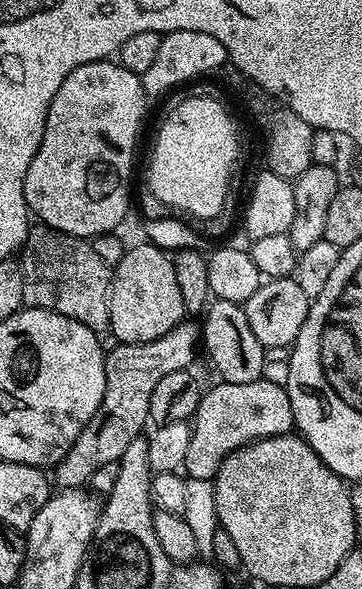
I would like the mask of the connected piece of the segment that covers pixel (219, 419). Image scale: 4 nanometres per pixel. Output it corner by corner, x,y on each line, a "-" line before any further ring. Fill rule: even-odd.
266,378
248,382
243,385
217,382
216,386
206,389
198,402
197,409
192,416
192,430
188,451
182,469
189,479
213,480
217,471
217,464
222,463
231,452
254,443
258,439
267,439
269,436
287,435
294,427
294,414
292,413
291,399
285,387
268,381

